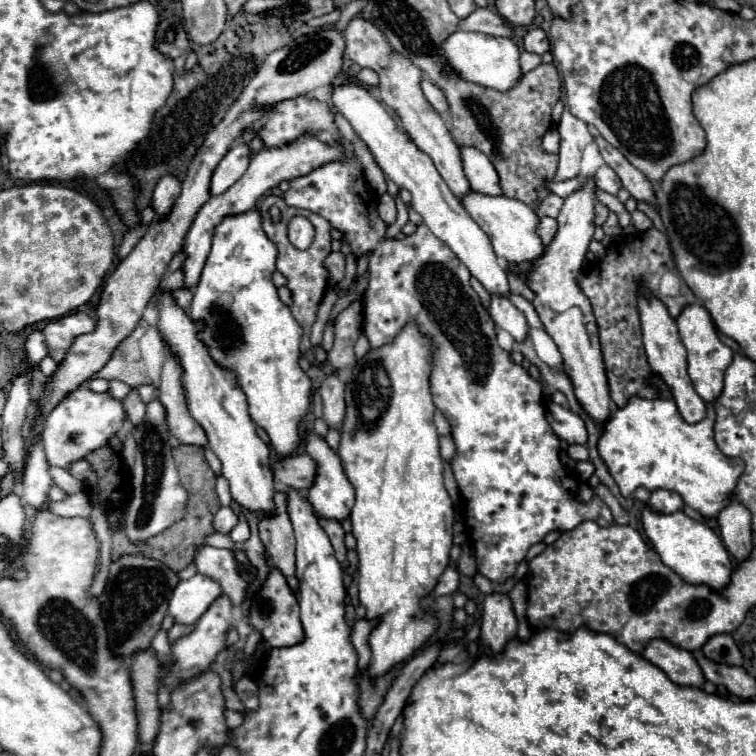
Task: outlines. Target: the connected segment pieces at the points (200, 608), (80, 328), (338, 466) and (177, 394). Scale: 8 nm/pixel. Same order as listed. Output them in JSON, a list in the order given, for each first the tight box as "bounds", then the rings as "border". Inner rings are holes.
[{"bounds":[168,574,222,624],"border":[[[196,574],[174,588],[168,602],[168,616],[172,616],[176,624],[194,624],[220,594],[222,590],[214,580]]]},{"bounds":[44,312,96,362],"border":[[[72,312],[68,316],[62,316],[58,320],[48,322],[46,328],[44,328],[48,354],[56,362],[62,362],[62,358],[66,356],[66,350],[70,348],[74,338],[80,336],[80,334],[92,332],[94,326],[96,326],[96,322],[84,312]]]},{"bounds":[304,430,356,522],"border":[[[308,430],[306,436],[304,436],[304,448],[306,448],[308,456],[316,462],[316,476],[314,476],[312,486],[306,492],[308,502],[314,506],[318,516],[326,516],[326,518],[334,518],[334,520],[342,522],[344,518],[348,518],[350,508],[354,506],[356,492],[354,492],[354,486],[350,484],[346,472],[344,472],[340,456],[326,444],[326,440],[322,436],[318,436],[312,430]]]},{"bounds":[158,350,206,446],"border":[[[166,350],[166,362],[162,368],[160,388],[158,388],[158,400],[166,408],[166,424],[174,438],[180,440],[180,444],[188,446],[206,446],[206,434],[202,432],[202,426],[188,414],[186,398],[180,384],[180,364],[178,360]]]}]

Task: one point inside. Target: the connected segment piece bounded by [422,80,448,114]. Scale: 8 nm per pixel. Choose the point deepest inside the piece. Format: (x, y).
(436, 97)

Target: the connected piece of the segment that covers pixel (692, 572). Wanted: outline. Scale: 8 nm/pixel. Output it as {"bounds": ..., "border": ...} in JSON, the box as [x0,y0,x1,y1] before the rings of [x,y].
{"bounds":[642,506,734,588],"border":[[[646,506],[642,510],[642,528],[654,550],[660,554],[662,562],[674,568],[684,580],[690,580],[690,584],[710,584],[710,588],[724,588],[730,582],[734,564],[716,532],[702,522],[692,520],[682,510],[664,514]]]}

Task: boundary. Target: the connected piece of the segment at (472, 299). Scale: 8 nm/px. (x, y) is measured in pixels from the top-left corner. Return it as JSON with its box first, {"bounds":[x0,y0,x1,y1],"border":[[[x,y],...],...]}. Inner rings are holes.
{"bounds":[284,148,612,584],"border":[[[344,148],[342,160],[326,162],[314,168],[310,174],[290,180],[290,188],[284,192],[284,202],[292,208],[304,208],[324,216],[332,228],[344,234],[342,242],[350,246],[356,260],[368,254],[370,280],[362,294],[362,304],[364,336],[368,338],[372,350],[390,344],[408,324],[416,324],[418,330],[430,338],[430,392],[434,406],[446,416],[452,426],[452,438],[456,444],[452,472],[466,504],[466,524],[470,538],[474,538],[472,544],[476,550],[476,566],[480,574],[484,574],[492,582],[502,584],[506,582],[506,578],[514,576],[518,564],[526,558],[528,548],[536,542],[542,542],[550,530],[566,532],[576,528],[584,520],[594,520],[600,526],[612,524],[612,512],[598,496],[594,496],[586,504],[576,500],[576,480],[568,476],[562,468],[558,460],[560,440],[558,436],[554,436],[546,420],[542,386],[520,364],[512,360],[510,352],[498,346],[496,326],[488,316],[488,310],[482,304],[480,296],[470,286],[470,270],[424,224],[412,236],[406,236],[402,240],[386,238],[388,224],[380,220],[376,208],[378,198],[364,180],[364,174],[350,148]]]}

